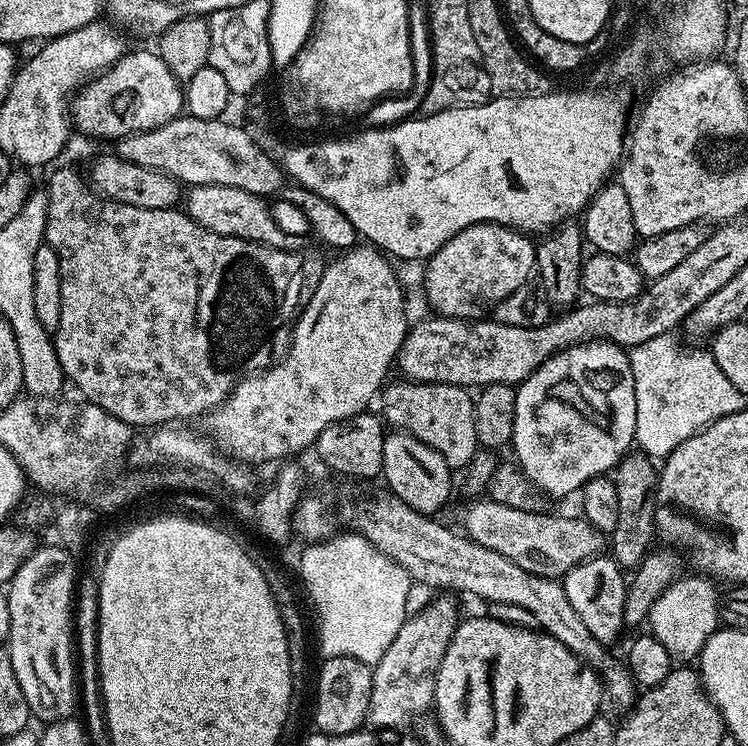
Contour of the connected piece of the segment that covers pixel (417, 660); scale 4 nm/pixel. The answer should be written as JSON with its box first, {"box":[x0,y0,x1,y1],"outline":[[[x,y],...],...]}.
{"box":[368,594,462,728],"outline":[[[440,594],[421,612],[413,611],[404,625],[394,634],[394,642],[386,646],[380,661],[372,668],[372,690],[368,707],[369,725],[376,728],[400,728],[416,720],[424,711],[433,707],[436,699],[436,675],[442,658],[446,658],[446,646],[454,638],[456,625],[462,613],[456,609],[457,597]]]}

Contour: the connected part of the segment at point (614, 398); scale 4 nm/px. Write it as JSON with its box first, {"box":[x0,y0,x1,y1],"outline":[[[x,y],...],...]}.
{"box":[510,340,636,497],"outline":[[[591,340],[585,344],[576,344],[572,348],[562,350],[551,356],[538,368],[536,372],[525,378],[516,388],[516,405],[514,406],[514,434],[510,445],[511,451],[516,451],[514,457],[519,471],[529,476],[532,483],[544,493],[545,497],[568,496],[571,492],[579,493],[584,485],[592,481],[596,476],[611,473],[616,465],[629,455],[636,439],[636,395],[634,394],[634,374],[632,373],[632,361],[629,353],[608,340]]]}

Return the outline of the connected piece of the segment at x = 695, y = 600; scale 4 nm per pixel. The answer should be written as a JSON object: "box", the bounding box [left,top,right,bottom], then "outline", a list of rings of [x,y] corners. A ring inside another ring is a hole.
{"box":[646,574,721,662],"outline":[[[703,574],[681,575],[664,593],[650,610],[646,624],[651,635],[666,646],[673,658],[680,662],[692,662],[699,657],[702,646],[721,627],[721,593],[716,593],[717,585]]]}

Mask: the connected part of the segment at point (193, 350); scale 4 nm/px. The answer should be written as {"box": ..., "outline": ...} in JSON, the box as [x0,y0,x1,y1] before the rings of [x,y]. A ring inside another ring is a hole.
{"box":[44,168,325,430],"outline":[[[60,168],[48,180],[48,213],[44,238],[58,254],[58,266],[62,270],[62,318],[54,333],[58,362],[64,371],[64,379],[81,392],[85,401],[102,406],[114,418],[126,422],[134,430],[151,430],[168,426],[173,422],[188,422],[191,416],[203,417],[217,408],[233,388],[246,376],[254,376],[271,368],[287,353],[292,339],[296,317],[304,310],[314,294],[324,273],[325,261],[301,250],[271,248],[242,238],[230,238],[214,234],[188,217],[187,211],[176,208],[146,210],[138,206],[126,206],[117,200],[105,200],[97,194],[72,168]]]}

